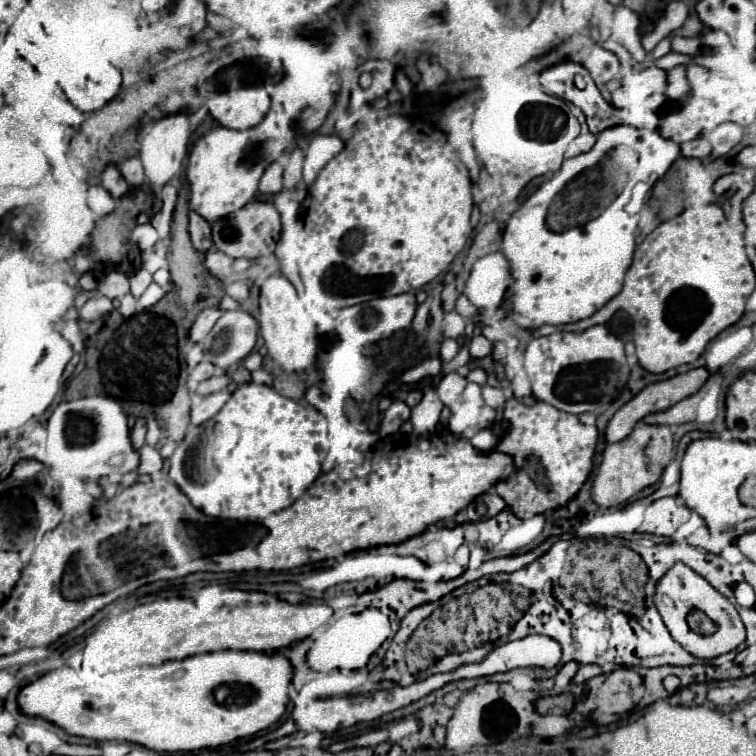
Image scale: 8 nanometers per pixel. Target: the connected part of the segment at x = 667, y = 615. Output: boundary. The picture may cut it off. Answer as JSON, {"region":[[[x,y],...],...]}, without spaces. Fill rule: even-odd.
{"region":[[[677,562],[657,584],[657,592],[655,592],[655,606],[667,626],[667,630],[671,632],[671,636],[695,658],[703,658],[703,660],[711,660],[717,658],[721,654],[727,654],[731,650],[735,650],[737,646],[741,646],[745,642],[745,626],[741,624],[739,612],[735,608],[733,602],[729,602],[721,592],[717,592],[705,578],[701,578],[699,574],[695,574],[689,566]],[[693,610],[701,610],[707,618],[711,618],[717,626],[715,634],[711,636],[703,636],[703,634],[695,634],[691,632],[691,628],[687,626],[687,614],[691,614]]]}

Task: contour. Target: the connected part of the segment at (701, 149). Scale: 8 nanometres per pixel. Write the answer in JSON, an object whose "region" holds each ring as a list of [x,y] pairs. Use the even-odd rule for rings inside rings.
{"region":[[[695,138],[681,144],[681,156],[689,158],[707,158],[711,154],[711,144],[707,138]]]}

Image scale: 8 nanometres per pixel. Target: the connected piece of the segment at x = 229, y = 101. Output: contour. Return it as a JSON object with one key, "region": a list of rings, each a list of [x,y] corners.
{"region":[[[263,86],[219,92],[211,96],[207,108],[221,126],[247,130],[265,118],[269,110],[269,92]]]}

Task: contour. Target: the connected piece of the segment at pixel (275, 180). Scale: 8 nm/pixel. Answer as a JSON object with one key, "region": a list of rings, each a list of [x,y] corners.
{"region":[[[273,162],[269,166],[259,182],[259,192],[261,194],[277,194],[283,190],[283,166],[279,162]]]}

